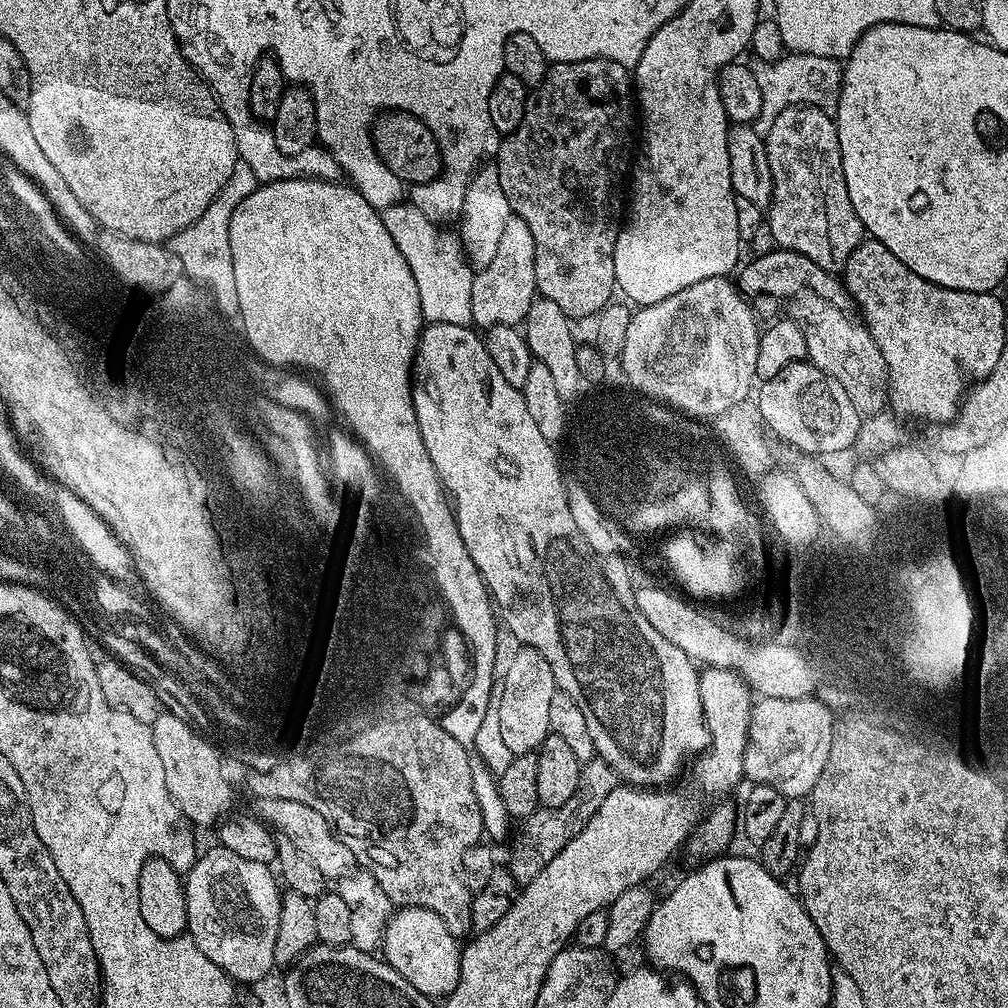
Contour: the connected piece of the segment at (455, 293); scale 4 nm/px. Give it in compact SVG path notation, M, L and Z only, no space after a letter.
M409 202L394 204L381 211L383 226L406 258L418 287L420 309L431 324L469 326L472 324L472 278L474 269L464 254L455 231L435 224Z

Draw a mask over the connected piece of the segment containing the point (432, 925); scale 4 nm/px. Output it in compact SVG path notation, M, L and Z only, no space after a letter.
M400 908L384 931L383 959L387 960L391 968L398 970L406 982L433 998L447 998L454 986L458 986L461 951L461 941L450 934L450 930L446 930L446 922L442 922L434 910Z

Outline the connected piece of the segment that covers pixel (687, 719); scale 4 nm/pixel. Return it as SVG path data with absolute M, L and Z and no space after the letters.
M638 609L636 618L642 622L644 630L644 642L648 642L648 652L652 654L656 668L658 668L658 694L660 694L660 728L658 728L658 746L656 746L656 760L658 760L658 772L654 774L668 774L675 781L681 775L678 764L686 764L689 759L688 752L699 754L708 747L708 727L704 721L702 710L702 698L700 697L700 672L682 650L668 642L666 638L658 634L653 626L647 622L642 611Z

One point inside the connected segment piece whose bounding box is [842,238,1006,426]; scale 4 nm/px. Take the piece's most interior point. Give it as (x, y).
(931, 336)

